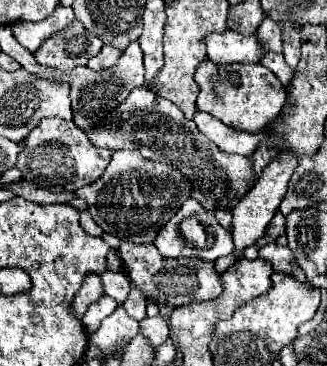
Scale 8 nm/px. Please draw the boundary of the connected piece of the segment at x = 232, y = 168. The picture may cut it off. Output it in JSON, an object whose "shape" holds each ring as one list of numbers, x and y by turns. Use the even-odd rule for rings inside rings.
{"shape":[[142,86,130,92,128,100,116,108,104,126,90,130,88,138,98,148,140,150,148,160,170,160,194,184,192,198,198,200,210,214,216,214,216,210,230,210,230,200,242,198,256,182,254,160,252,156,230,156,222,152,194,128,196,124,184,118,184,114,170,100,164,100]]}

